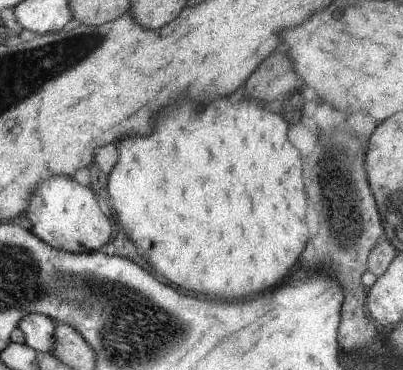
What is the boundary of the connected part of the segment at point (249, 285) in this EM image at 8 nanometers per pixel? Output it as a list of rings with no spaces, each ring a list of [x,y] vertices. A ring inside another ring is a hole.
[[[226,96],[211,99],[211,103],[205,105],[205,109],[197,107],[197,103],[187,101],[182,98],[165,109],[175,109],[171,111],[167,117],[163,117],[157,123],[155,133],[157,135],[145,135],[145,137],[125,137],[117,143],[117,163],[113,165],[113,169],[107,174],[106,190],[108,193],[108,201],[112,204],[114,214],[117,216],[119,223],[127,237],[141,247],[141,251],[147,255],[153,271],[161,277],[165,277],[169,283],[183,287],[187,291],[195,291],[195,293],[205,293],[205,295],[213,295],[219,299],[243,299],[251,293],[259,293],[259,291],[267,291],[267,287],[271,287],[283,277],[287,275],[287,271],[295,265],[299,253],[303,251],[303,247],[307,245],[309,239],[309,231],[305,225],[305,191],[303,191],[303,181],[301,181],[301,157],[297,153],[297,149],[289,143],[287,139],[287,130],[289,124],[280,115],[266,113],[263,105],[258,104],[255,100],[249,100],[245,97],[239,103],[229,103]]]

